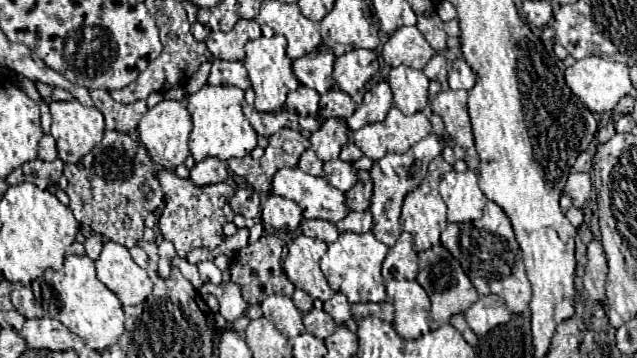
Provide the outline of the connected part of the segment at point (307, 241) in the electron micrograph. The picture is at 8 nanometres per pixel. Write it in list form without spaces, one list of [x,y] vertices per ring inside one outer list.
[[[300,235],[290,243],[288,257],[284,259],[284,273],[294,283],[294,287],[320,301],[328,301],[328,297],[334,295],[320,271],[320,257],[325,254],[324,241]]]

